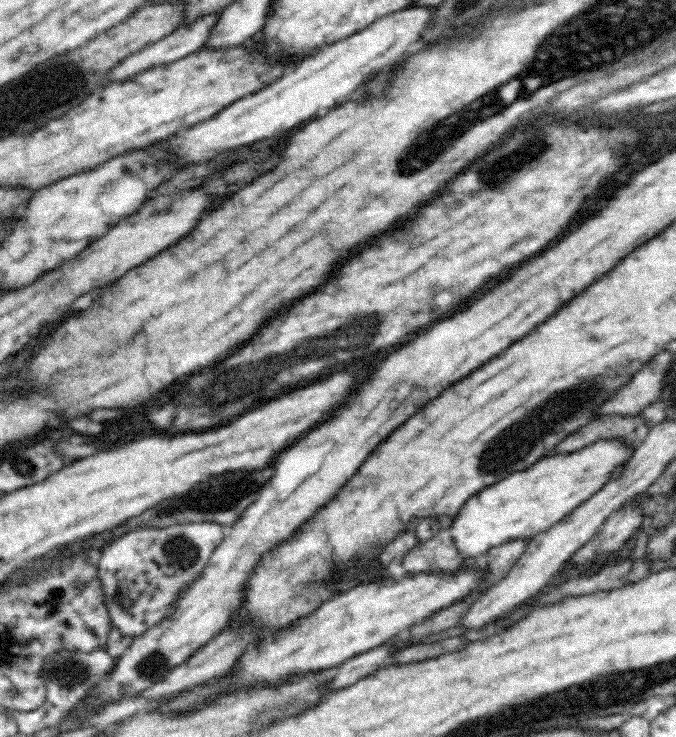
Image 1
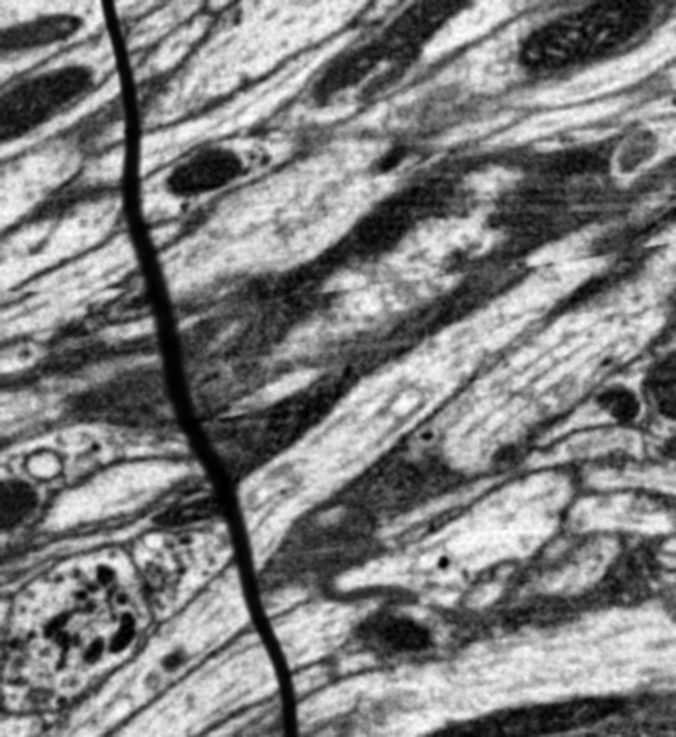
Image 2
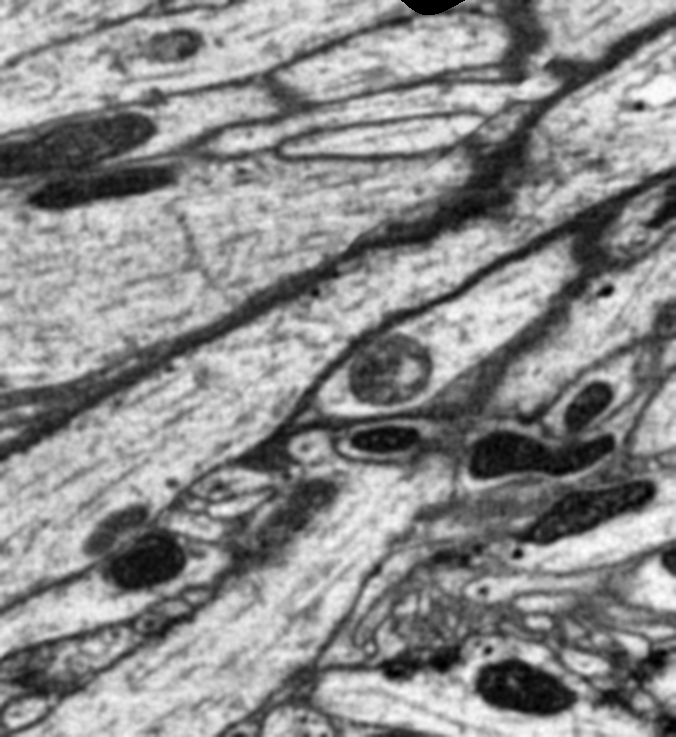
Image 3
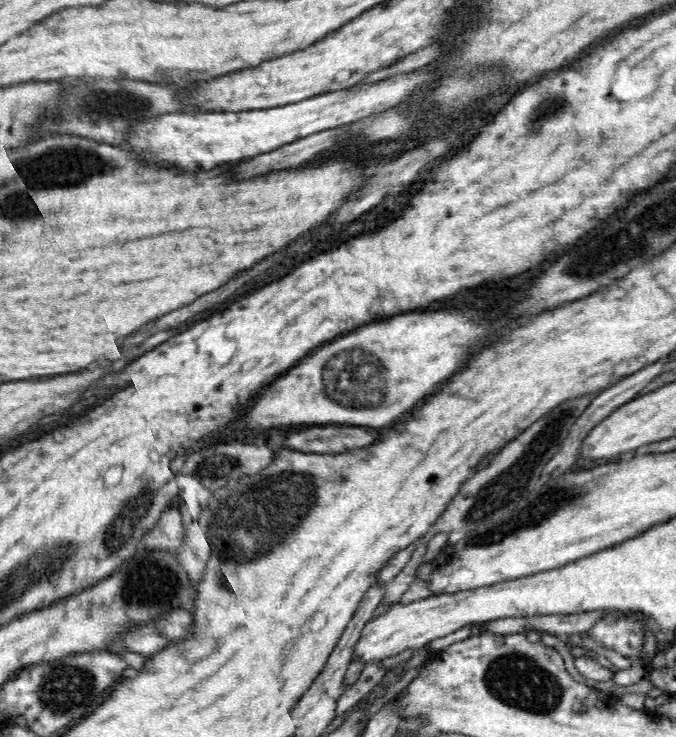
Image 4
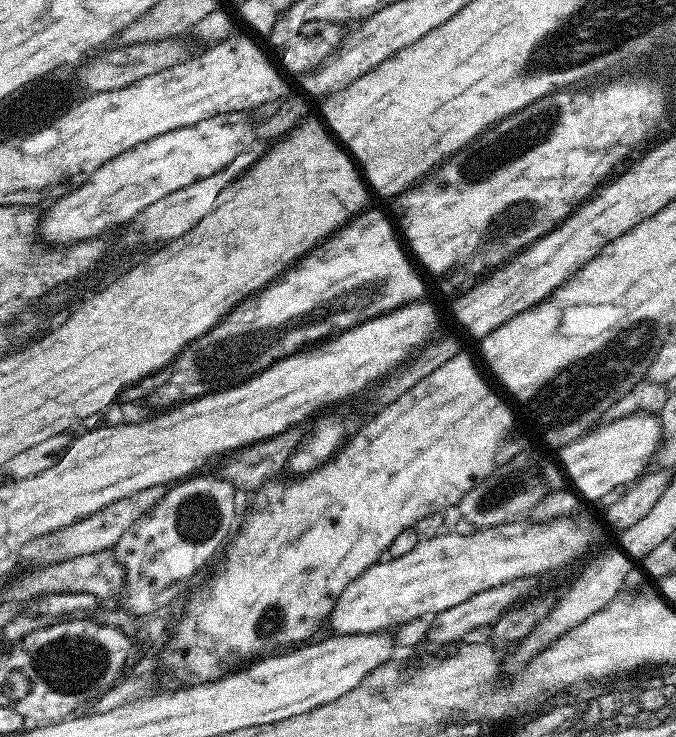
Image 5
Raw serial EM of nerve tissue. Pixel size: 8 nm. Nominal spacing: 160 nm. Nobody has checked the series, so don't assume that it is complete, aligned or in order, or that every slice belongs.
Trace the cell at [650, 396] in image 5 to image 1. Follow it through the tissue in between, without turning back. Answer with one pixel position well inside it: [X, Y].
[633, 429]

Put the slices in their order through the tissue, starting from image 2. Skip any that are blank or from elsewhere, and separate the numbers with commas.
2, 1, 5, 4, 3

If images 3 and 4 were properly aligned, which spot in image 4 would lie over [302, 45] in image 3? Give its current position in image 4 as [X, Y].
[320, 34]

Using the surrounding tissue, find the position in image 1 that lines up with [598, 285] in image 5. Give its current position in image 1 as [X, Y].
[601, 299]

